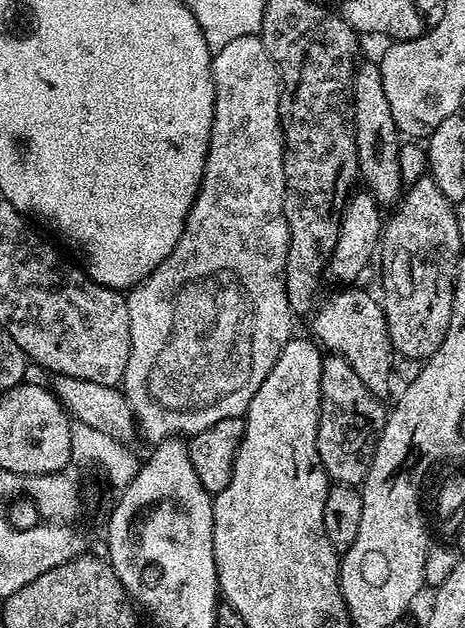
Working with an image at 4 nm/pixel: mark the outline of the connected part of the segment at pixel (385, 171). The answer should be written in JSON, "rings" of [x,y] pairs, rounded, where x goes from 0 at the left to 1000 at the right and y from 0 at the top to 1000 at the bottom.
{"rings":[[[776,99],[768,105],[757,137],[757,172],[766,201],[766,263],[772,283],[778,291],[783,285],[781,296],[798,304],[811,323],[849,326],[873,303],[873,293],[865,288],[865,269],[856,269],[865,217],[852,205],[847,180],[839,180],[839,161],[830,161],[830,140],[822,137],[815,99]]]}

